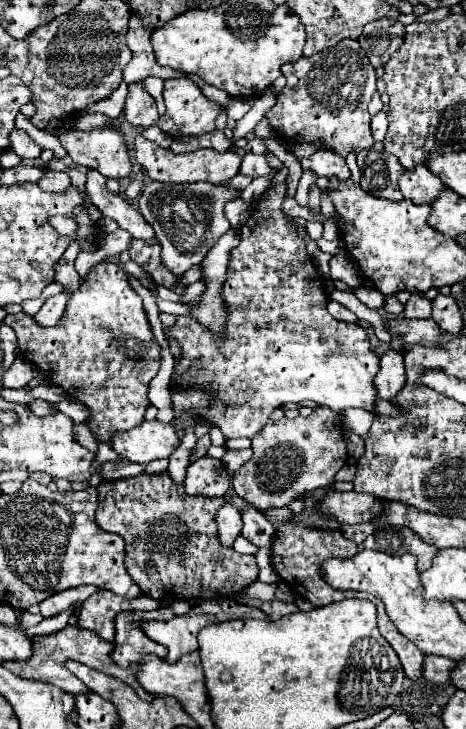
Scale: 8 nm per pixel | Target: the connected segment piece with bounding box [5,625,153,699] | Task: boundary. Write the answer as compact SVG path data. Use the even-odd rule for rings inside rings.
M67 625L65 629L61 629L59 633L55 635L47 635L47 637L37 637L35 645L33 645L33 655L29 661L25 663L17 663L17 661L9 661L5 663L5 667L9 671L13 671L15 675L21 675L25 679L33 679L33 681L41 681L41 683L49 683L49 685L55 685L59 687L61 691L69 693L69 695L85 695L85 691L89 687L85 687L85 683L81 683L67 667L65 663L71 659L71 661L77 661L77 663L83 663L91 669L97 669L105 675L111 675L111 677L117 677L119 681L127 683L129 687L133 687L137 691L137 695L141 695L141 699L153 699L143 687L141 683L137 683L137 677L135 677L135 671L133 669L121 669L117 663L113 663L113 659L109 659L113 651L113 643L101 639L99 635L91 633L91 631L85 631L85 629L79 629L77 625Z

